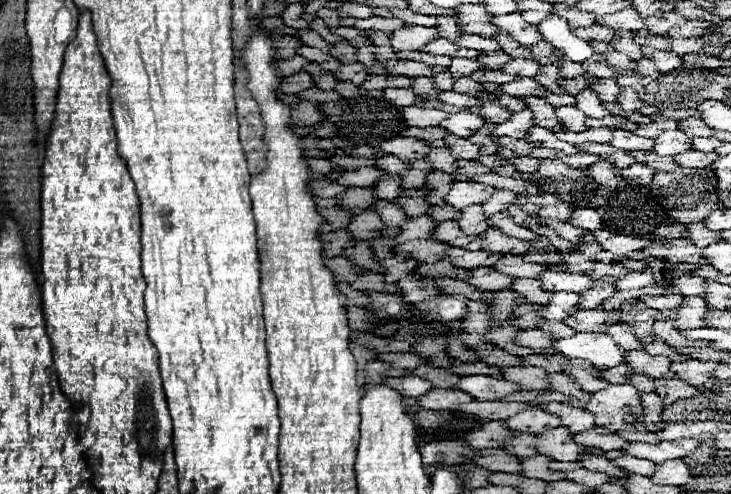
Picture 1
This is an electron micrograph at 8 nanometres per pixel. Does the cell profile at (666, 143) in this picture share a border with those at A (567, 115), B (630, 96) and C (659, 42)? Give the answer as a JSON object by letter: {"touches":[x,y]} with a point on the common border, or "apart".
{"A":"apart","B":"apart","C":"apart"}

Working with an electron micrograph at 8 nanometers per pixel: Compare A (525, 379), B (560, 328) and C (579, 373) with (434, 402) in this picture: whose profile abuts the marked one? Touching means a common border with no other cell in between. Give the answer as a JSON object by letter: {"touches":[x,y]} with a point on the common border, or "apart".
{"A":"apart","B":"apart","C":"apart"}

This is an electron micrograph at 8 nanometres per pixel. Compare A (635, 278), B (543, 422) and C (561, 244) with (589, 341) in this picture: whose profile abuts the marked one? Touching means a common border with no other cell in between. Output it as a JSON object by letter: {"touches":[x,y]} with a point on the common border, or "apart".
{"A":"apart","B":"apart","C":"apart"}

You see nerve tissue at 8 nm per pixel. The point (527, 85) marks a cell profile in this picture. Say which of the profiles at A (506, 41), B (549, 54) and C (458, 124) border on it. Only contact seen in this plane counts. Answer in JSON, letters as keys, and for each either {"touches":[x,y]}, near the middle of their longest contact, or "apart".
{"A":"apart","B":"apart","C":"apart"}

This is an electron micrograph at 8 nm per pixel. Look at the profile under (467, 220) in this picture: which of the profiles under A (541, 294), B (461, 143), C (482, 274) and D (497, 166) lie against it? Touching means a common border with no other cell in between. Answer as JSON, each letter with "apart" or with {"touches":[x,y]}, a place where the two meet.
{"A":"apart","B":"apart","C":"apart","D":"apart"}

